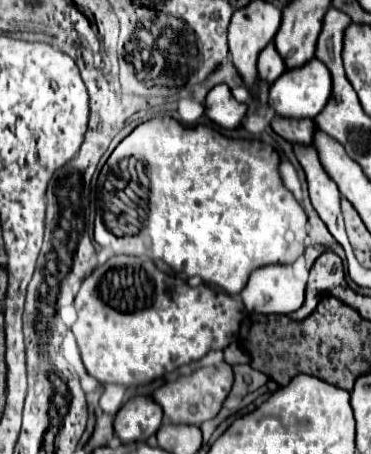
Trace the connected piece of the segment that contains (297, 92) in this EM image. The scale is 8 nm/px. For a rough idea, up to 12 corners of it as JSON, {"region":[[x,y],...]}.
{"region":[[312,58],[270,86],[284,118],[310,118],[332,90],[328,68]]}

